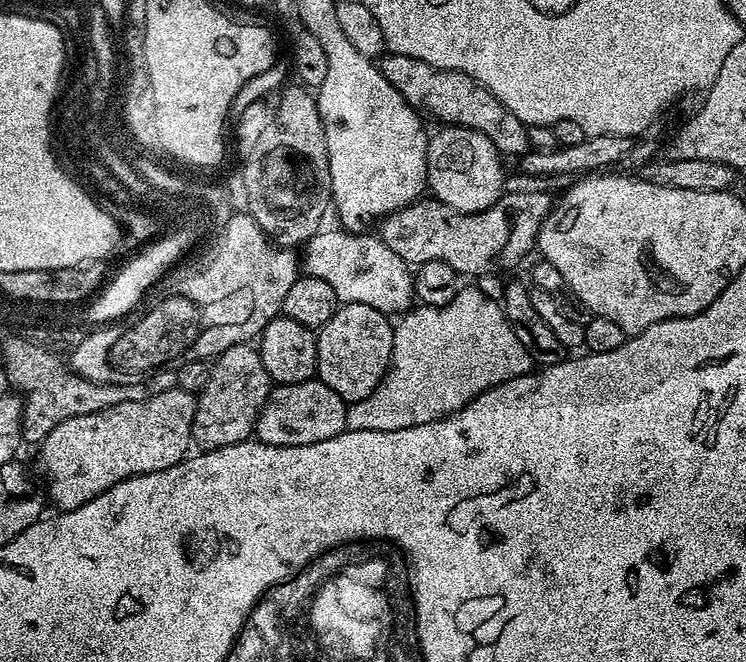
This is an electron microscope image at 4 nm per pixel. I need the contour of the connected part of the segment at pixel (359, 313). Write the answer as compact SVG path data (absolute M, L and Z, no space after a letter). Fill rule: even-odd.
M341 303L330 322L318 329L316 376L348 404L370 395L388 369L394 346L394 324L382 313L374 306Z

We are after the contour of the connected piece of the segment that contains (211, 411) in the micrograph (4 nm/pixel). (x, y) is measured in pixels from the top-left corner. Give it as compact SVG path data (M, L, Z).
M251 343L235 344L221 352L211 365L212 373L206 386L196 396L196 413L192 427L192 439L201 449L234 446L249 439L260 417L262 406L274 385L262 366L259 351Z

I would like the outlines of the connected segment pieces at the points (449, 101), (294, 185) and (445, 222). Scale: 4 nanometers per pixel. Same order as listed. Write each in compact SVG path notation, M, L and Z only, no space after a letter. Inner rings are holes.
M393 52L379 57L378 67L386 82L390 82L390 86L394 86L394 90L398 90L398 94L402 94L405 102L421 117L429 121L437 120L435 123L440 126L478 130L478 134L486 134L486 138L490 138L490 142L494 142L505 157L519 158L529 151L529 125L510 114L510 110L502 106L502 102L498 102L498 98L494 98L486 86L474 82L474 78L454 70L435 68L426 62L418 62L418 58Z
M303 86L295 87L286 89L277 98L276 109L265 124L263 106L252 104L245 110L238 126L238 133L243 141L244 160L247 160L247 187L243 193L248 199L246 211L256 219L258 226L272 243L293 250L304 246L313 235L321 231L324 215L330 212L332 204L330 158L326 150L324 123L316 105L316 97Z
M505 191L492 208L481 212L459 212L435 198L421 198L399 208L379 221L378 237L394 250L409 266L419 266L426 262L450 262L461 277L477 278L482 275L499 273L500 268L512 268L528 251L537 247L536 239L544 219L550 214L554 203L552 192L516 193Z

